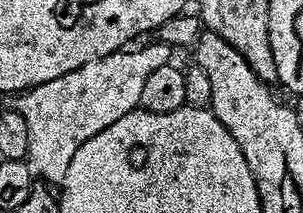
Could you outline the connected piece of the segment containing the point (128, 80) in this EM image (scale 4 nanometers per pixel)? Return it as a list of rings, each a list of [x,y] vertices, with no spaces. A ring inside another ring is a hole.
[[[153,43],[145,49],[135,49],[115,53],[101,61],[86,63],[86,67],[70,75],[62,75],[62,79],[54,79],[54,83],[27,90],[19,98],[21,101],[18,111],[22,119],[26,119],[26,127],[30,127],[27,162],[37,178],[45,177],[48,181],[62,183],[80,148],[102,131],[106,131],[106,127],[114,127],[118,119],[128,113],[137,112],[140,109],[142,91],[150,80],[150,75],[154,75],[158,67],[173,64],[174,49],[171,45]]]

